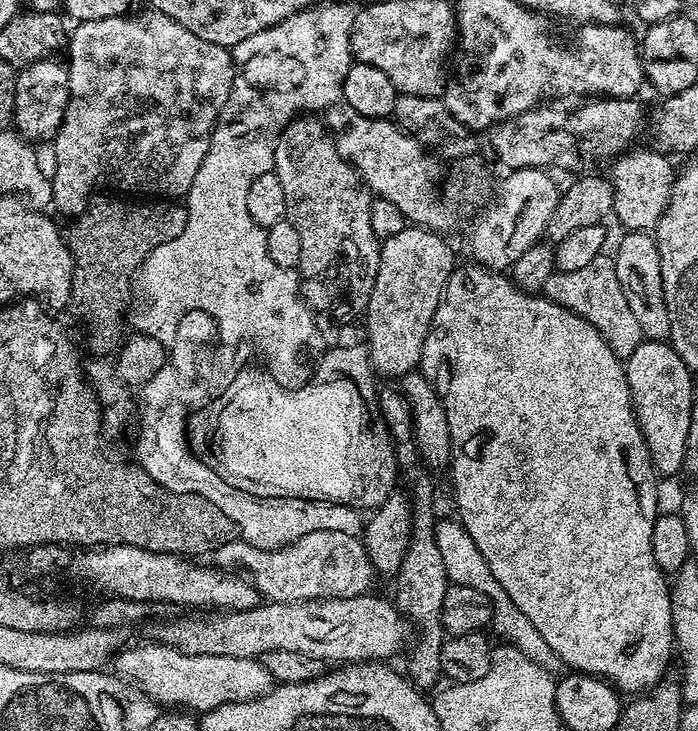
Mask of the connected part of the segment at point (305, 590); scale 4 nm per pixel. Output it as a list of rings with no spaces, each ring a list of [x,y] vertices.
[[[338,530],[308,534],[286,548],[275,552],[249,549],[252,562],[251,579],[269,601],[293,604],[296,600],[333,600],[363,596],[369,591],[374,569],[359,535]]]

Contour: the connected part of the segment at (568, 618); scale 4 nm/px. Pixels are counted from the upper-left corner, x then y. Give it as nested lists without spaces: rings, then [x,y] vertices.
[[[475,262],[461,263],[452,269],[440,305],[428,327],[426,342],[418,365],[429,380],[439,382],[448,376],[448,385],[442,388],[442,399],[446,410],[446,422],[452,443],[452,492],[456,495],[456,508],[460,511],[459,523],[474,538],[474,546],[486,558],[490,574],[506,590],[511,602],[530,620],[531,625],[547,643],[564,666],[572,672],[582,672],[585,676],[598,676],[608,681],[621,693],[643,694],[665,679],[668,659],[674,656],[672,634],[672,594],[666,573],[654,562],[654,522],[656,509],[656,480],[658,473],[652,467],[652,459],[644,441],[642,430],[636,421],[636,411],[632,408],[630,386],[626,382],[621,357],[610,350],[610,346],[578,314],[558,306],[543,294],[524,292],[516,287],[507,275]]]

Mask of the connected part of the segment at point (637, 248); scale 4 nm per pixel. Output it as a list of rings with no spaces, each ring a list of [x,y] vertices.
[[[644,230],[625,231],[621,244],[614,251],[614,259],[622,294],[626,294],[626,303],[638,322],[638,330],[642,330],[645,340],[667,341],[670,337],[670,314],[664,301],[662,262],[658,258],[655,235]]]

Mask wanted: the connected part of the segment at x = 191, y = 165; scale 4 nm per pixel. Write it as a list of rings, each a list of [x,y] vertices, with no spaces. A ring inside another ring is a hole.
[[[155,10],[145,11],[145,16],[132,16],[133,14],[125,14],[122,16],[111,16],[105,20],[82,20],[75,25],[76,29],[71,29],[70,35],[66,40],[66,63],[68,65],[68,105],[66,106],[66,114],[64,115],[64,121],[62,126],[56,131],[54,137],[54,145],[56,144],[56,169],[50,172],[50,179],[52,181],[52,202],[55,211],[60,211],[68,218],[75,218],[79,215],[83,215],[88,211],[88,205],[90,201],[97,195],[95,194],[99,188],[109,188],[109,193],[112,194],[131,194],[136,198],[184,198],[187,197],[190,186],[194,182],[194,178],[198,174],[198,170],[202,166],[202,162],[206,158],[208,148],[212,144],[212,131],[216,125],[216,119],[220,117],[220,112],[226,106],[226,102],[230,98],[232,93],[232,81],[236,79],[238,75],[237,65],[232,64],[233,53],[229,49],[223,48],[222,46],[214,46],[210,42],[202,42],[202,38],[198,38],[198,34],[190,34],[190,30],[186,30],[186,26],[178,26],[178,22],[174,22],[170,18],[166,18],[163,14]]]

